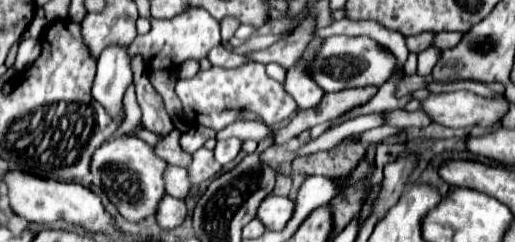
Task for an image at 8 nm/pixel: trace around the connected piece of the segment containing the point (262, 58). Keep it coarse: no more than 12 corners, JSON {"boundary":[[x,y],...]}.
{"boundary":[[308,16],[286,40],[252,54],[254,62],[276,62],[286,70],[302,56],[316,30]]}

